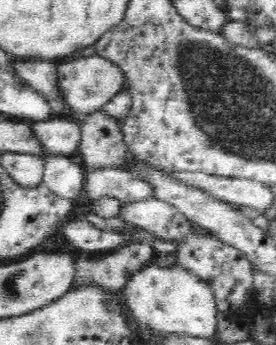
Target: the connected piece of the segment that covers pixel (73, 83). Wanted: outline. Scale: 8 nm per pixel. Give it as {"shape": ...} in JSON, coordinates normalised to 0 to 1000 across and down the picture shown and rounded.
{"shape":[[[351,157],[228,177],[207,186],[207,226],[228,281],[257,322],[315,336],[359,322],[417,272],[467,261],[467,229],[453,206],[417,186],[417,177],[373,168]]]}

